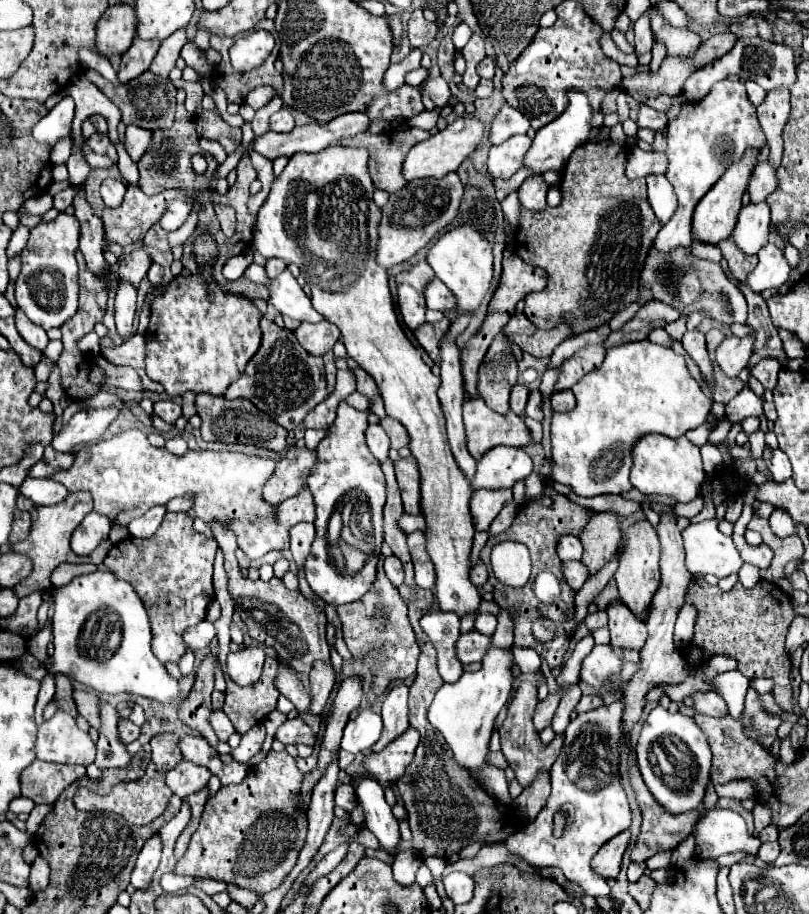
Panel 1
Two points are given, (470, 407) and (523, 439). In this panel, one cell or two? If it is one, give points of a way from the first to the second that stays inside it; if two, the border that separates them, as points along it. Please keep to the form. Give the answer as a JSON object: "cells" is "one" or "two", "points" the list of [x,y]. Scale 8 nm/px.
{"cells":"one","points":[[466,411],[501,435]]}

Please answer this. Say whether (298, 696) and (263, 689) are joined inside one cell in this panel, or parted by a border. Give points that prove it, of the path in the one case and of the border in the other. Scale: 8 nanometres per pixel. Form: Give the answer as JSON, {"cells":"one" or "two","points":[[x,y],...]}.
{"cells":"two","points":[[280,662],[278,664],[278,674],[274,678],[275,687],[279,690],[280,695]]}

